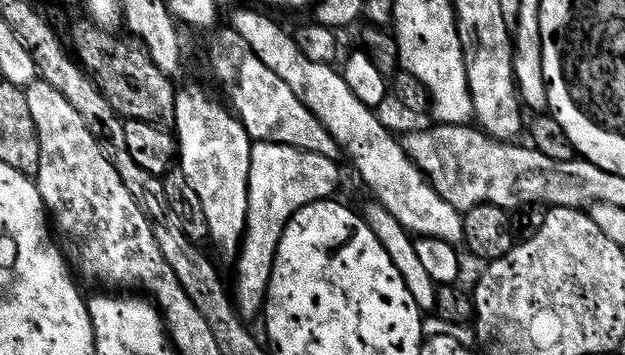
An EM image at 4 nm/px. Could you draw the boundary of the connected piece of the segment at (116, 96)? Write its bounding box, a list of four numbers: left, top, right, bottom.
[72,18,176,129]

